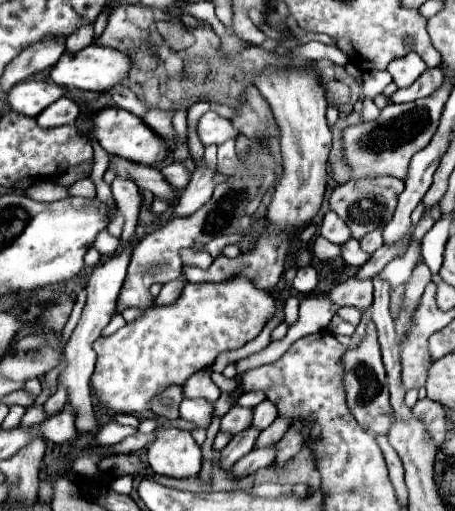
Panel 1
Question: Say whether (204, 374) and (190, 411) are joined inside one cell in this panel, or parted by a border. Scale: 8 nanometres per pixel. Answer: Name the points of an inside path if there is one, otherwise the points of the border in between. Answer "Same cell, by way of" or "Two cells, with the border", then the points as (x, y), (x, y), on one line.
Two cells, with the border (184, 398), (203, 398), (206, 399), (206, 402), (211, 402), (213, 404)

